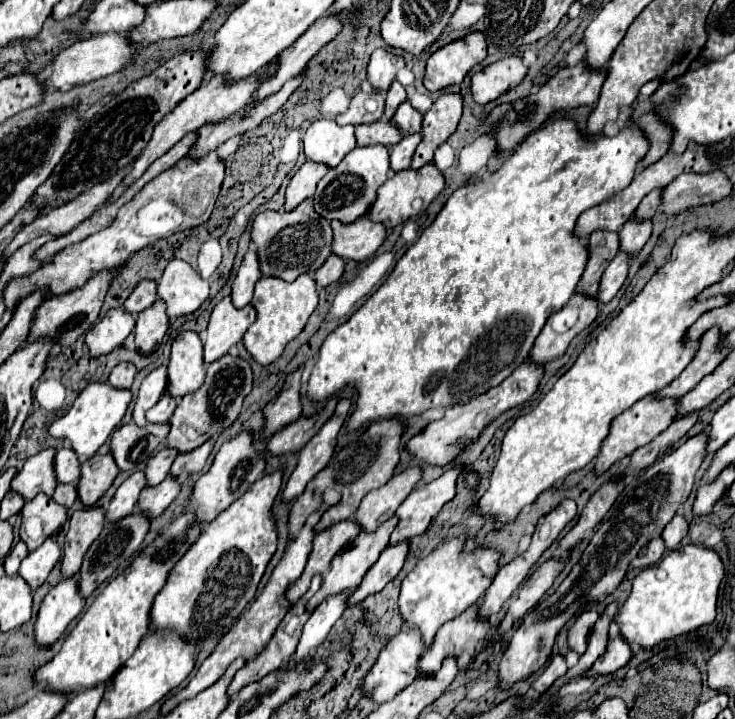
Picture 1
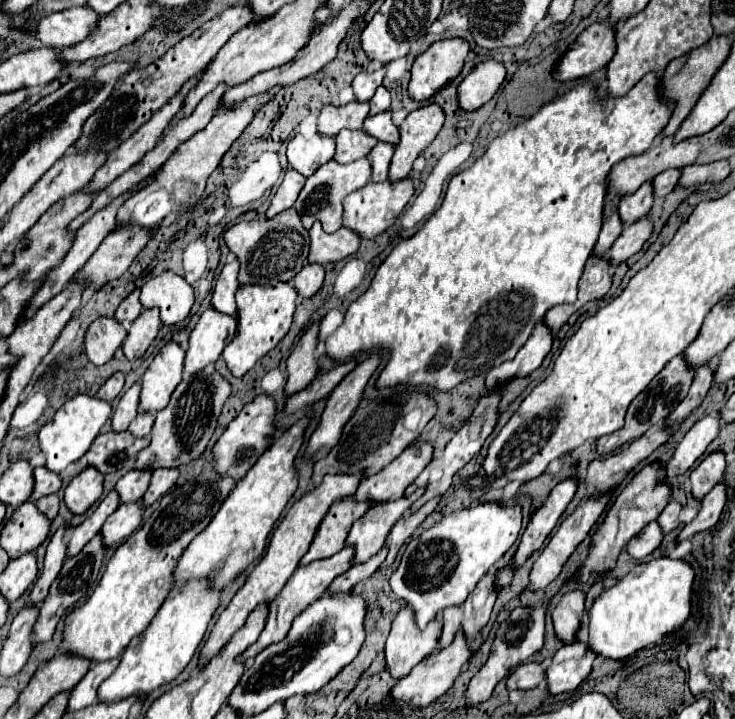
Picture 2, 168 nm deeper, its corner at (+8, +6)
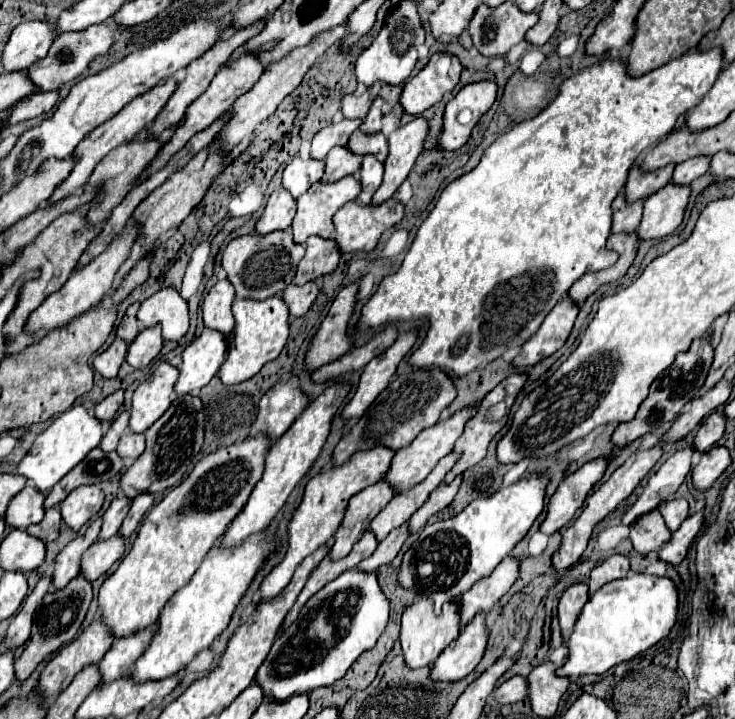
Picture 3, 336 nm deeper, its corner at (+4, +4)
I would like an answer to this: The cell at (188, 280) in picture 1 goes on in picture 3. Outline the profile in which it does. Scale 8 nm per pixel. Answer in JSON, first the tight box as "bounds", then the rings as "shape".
{"bounds":[137,288,189,340],"shape":[[[161,288],[151,298],[147,298],[137,318],[143,328],[161,324],[165,340],[179,340],[189,330],[189,306],[187,300],[173,288]]]}

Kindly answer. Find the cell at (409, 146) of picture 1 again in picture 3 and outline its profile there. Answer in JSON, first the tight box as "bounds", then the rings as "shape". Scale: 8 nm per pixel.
{"bounds":[359,154,383,204],"shape":[[[367,154],[363,158],[363,166],[361,166],[361,172],[359,172],[359,180],[363,182],[363,190],[359,194],[359,202],[361,204],[369,204],[373,194],[377,192],[377,188],[381,186],[383,182],[383,162],[379,162],[373,154]]]}

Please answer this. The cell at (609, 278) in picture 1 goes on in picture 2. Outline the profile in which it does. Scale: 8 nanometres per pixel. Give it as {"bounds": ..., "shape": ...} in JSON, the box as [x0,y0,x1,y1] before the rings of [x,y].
{"bounds":[609,216,653,264],"shape":[[[643,216],[641,220],[633,222],[623,230],[623,234],[611,246],[609,262],[611,264],[625,262],[629,256],[637,254],[643,248],[643,244],[651,238],[651,234],[653,234],[653,222],[649,216]]]}

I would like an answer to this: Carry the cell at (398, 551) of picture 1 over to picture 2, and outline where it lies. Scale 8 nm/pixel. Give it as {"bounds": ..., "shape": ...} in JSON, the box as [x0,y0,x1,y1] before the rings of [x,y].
{"bounds":[381,498,441,568],"shape":[[[435,498],[435,500],[429,500],[427,504],[423,504],[415,514],[405,514],[395,526],[393,526],[393,530],[391,530],[391,534],[389,534],[389,538],[387,538],[387,546],[389,546],[389,556],[387,556],[387,560],[383,562],[383,566],[381,568],[387,568],[389,564],[393,564],[393,560],[395,560],[395,554],[397,554],[397,550],[401,548],[401,544],[405,544],[409,538],[411,538],[411,534],[413,534],[413,530],[435,510],[435,506],[439,504],[439,500],[441,498]]]}

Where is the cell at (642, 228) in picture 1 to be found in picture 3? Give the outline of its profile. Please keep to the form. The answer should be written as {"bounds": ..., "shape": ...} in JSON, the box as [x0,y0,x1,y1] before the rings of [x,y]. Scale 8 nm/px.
{"bounds":[625,164,675,204],"shape":[[[675,164],[645,174],[637,166],[633,166],[631,172],[629,172],[629,178],[627,178],[627,184],[625,184],[627,202],[633,204],[637,200],[647,200],[651,194],[655,194],[657,190],[667,186],[671,182],[673,168],[675,168]]]}

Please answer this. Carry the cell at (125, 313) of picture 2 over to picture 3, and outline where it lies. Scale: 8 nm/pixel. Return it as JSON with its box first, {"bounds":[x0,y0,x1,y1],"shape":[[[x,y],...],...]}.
{"bounds":[115,302,141,342],"shape":[[[139,302],[131,304],[131,306],[127,308],[121,324],[119,324],[117,330],[115,330],[117,336],[123,338],[123,340],[127,340],[127,342],[131,342],[131,340],[139,334],[139,330],[141,330],[141,326],[139,326],[139,322],[137,322],[137,310],[139,310]]]}

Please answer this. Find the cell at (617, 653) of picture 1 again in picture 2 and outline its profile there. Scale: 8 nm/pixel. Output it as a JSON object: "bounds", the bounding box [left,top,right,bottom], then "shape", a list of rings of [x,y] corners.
{"bounds":[545,642,597,696],"shape":[[[581,642],[565,644],[557,650],[545,668],[547,692],[551,696],[575,690],[591,672],[591,664],[597,656]]]}

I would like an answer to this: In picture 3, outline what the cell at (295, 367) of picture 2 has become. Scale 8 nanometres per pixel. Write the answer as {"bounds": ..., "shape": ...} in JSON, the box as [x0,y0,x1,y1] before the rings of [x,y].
{"bounds":[305,282,357,374],"shape":[[[357,282],[345,286],[333,300],[329,314],[321,322],[317,334],[313,336],[305,352],[305,370],[309,374],[325,364],[335,362],[351,348],[351,342],[347,338],[347,322],[353,314],[355,294],[357,294]]]}

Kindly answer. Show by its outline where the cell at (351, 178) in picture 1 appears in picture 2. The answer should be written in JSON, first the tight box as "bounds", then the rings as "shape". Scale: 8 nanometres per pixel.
{"bounds":[295,158,371,232],"shape":[[[367,158],[355,160],[351,164],[337,164],[335,160],[329,160],[327,164],[323,164],[313,176],[307,178],[297,202],[295,202],[295,210],[299,212],[303,226],[309,230],[313,226],[315,220],[319,220],[323,224],[325,232],[335,232],[341,228],[341,216],[343,216],[343,198],[359,188],[363,188],[371,178],[371,162]]]}

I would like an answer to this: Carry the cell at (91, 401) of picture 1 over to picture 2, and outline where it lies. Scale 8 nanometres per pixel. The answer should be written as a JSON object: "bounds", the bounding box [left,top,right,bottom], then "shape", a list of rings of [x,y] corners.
{"bounds":[39,394,111,474],"shape":[[[77,394],[69,402],[65,402],[53,416],[51,422],[47,422],[39,430],[39,448],[45,454],[45,468],[59,474],[63,472],[69,464],[77,462],[93,444],[95,436],[99,434],[101,426],[107,422],[111,416],[111,404],[87,394]]]}

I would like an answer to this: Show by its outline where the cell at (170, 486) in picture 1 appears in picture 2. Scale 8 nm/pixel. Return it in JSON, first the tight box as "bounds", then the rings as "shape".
{"bounds":[99,502,145,548],"shape":[[[141,502],[121,504],[121,508],[117,508],[99,530],[99,534],[103,538],[103,546],[111,548],[111,546],[127,540],[141,524],[143,512],[145,512],[145,508]]]}

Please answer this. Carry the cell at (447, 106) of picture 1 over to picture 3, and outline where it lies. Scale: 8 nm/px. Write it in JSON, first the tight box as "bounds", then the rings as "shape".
{"bounds":[373,116,429,204],"shape":[[[417,116],[405,126],[399,126],[389,136],[389,156],[385,160],[385,178],[379,190],[375,192],[373,204],[381,204],[391,198],[403,180],[409,176],[417,156],[423,152],[425,138],[429,134],[429,120]]]}

